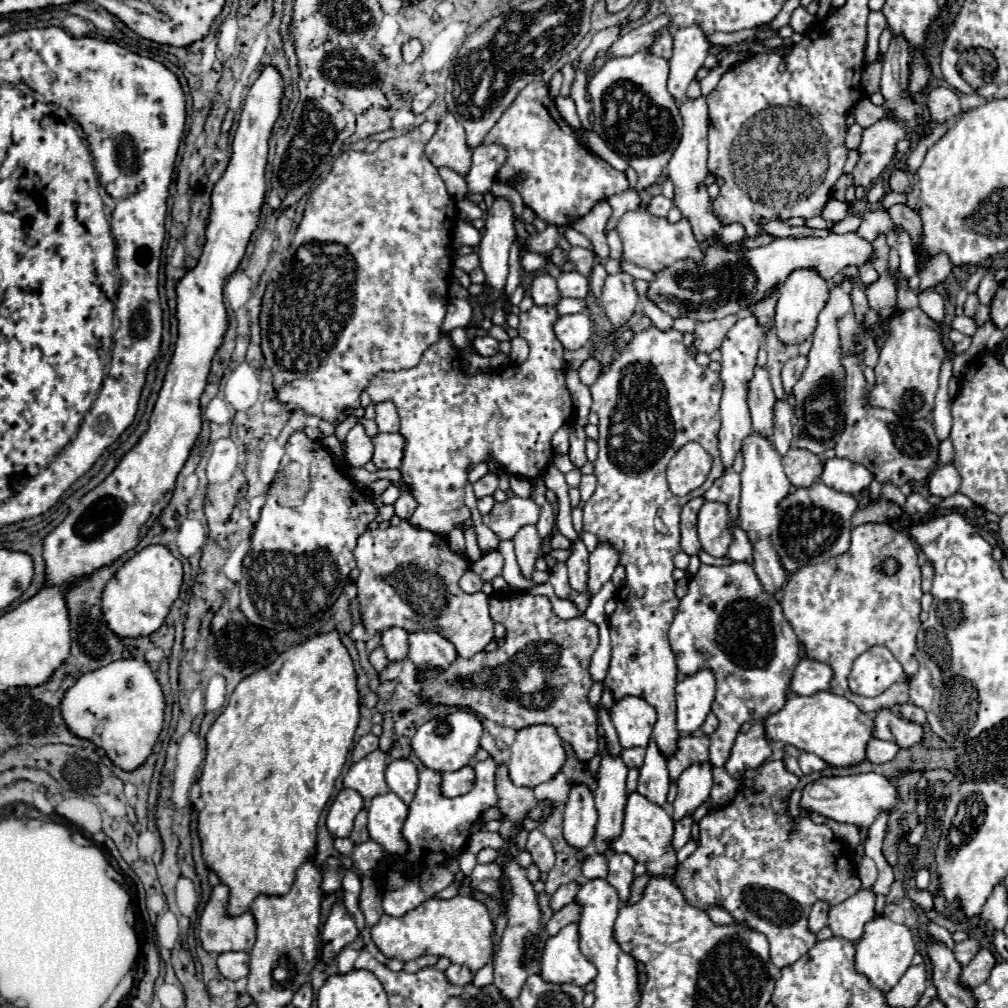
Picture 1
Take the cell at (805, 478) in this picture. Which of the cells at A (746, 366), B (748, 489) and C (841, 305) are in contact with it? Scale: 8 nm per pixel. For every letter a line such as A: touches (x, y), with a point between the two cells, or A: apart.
A: apart
B: touches (785, 472)
C: touches (808, 450)

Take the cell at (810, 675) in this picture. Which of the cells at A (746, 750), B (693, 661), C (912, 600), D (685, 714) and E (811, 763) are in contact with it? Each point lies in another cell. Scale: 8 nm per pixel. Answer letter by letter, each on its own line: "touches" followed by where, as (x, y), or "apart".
A: apart
B: touches (793, 672)
C: touches (823, 663)
D: apart
E: apart

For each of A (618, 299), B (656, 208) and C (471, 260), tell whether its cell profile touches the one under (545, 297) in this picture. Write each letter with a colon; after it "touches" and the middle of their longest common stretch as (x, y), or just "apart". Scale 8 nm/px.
A: apart
B: apart
C: apart

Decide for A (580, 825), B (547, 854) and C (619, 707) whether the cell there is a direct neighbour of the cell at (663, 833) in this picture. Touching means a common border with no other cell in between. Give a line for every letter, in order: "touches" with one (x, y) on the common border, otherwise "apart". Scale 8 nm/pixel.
A: apart
B: apart
C: apart

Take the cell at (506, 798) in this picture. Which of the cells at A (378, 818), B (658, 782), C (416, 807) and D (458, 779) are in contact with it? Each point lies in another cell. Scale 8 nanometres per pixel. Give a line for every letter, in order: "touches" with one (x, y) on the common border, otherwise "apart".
A: apart
B: apart
C: touches (495, 786)
D: apart

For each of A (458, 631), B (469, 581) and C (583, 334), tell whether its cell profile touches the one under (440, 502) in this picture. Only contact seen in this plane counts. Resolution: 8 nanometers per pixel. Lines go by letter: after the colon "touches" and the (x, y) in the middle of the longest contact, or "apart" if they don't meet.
A: touches (425, 529)
B: apart
C: touches (555, 334)

